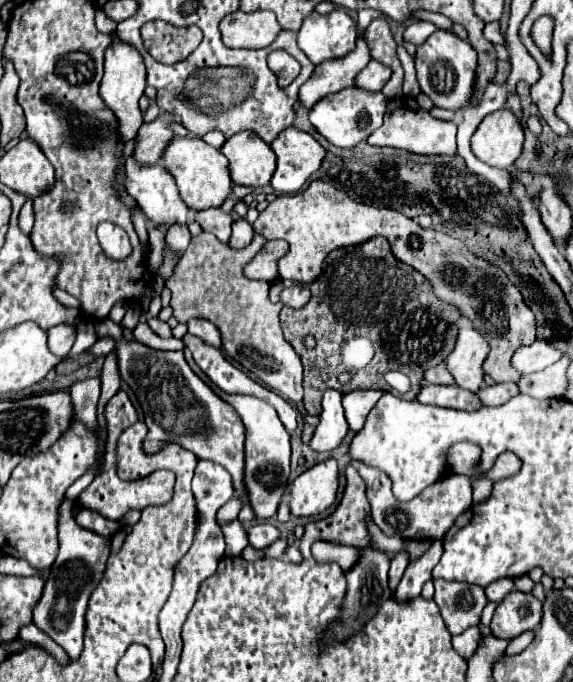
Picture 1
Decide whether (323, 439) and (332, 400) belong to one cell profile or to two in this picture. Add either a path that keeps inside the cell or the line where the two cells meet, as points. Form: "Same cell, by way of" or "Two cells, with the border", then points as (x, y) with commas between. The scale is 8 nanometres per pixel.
Same cell, by way of (331, 422)

